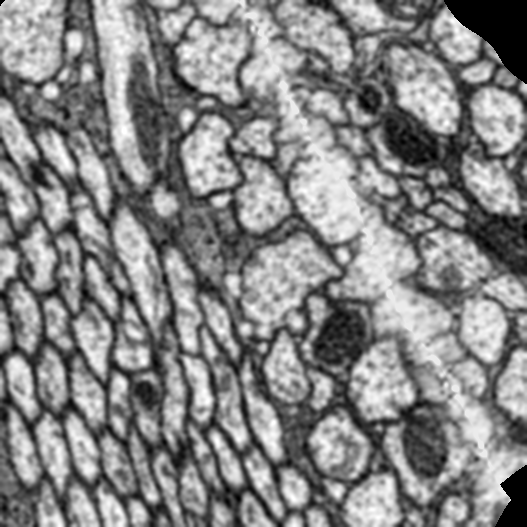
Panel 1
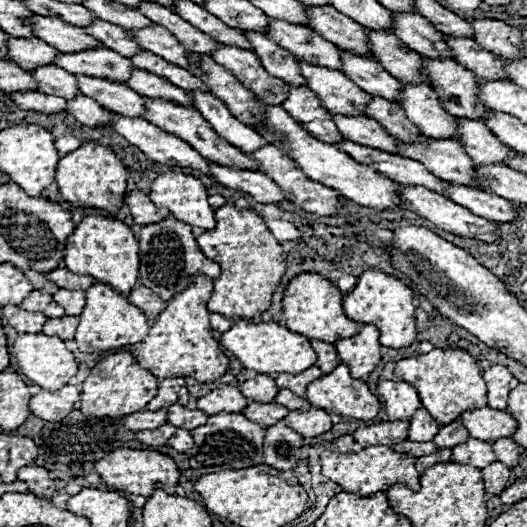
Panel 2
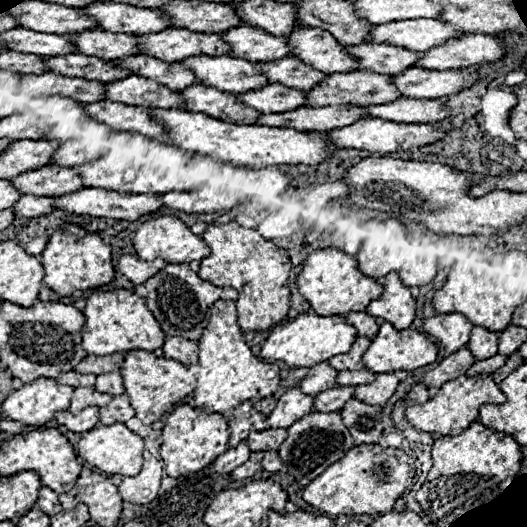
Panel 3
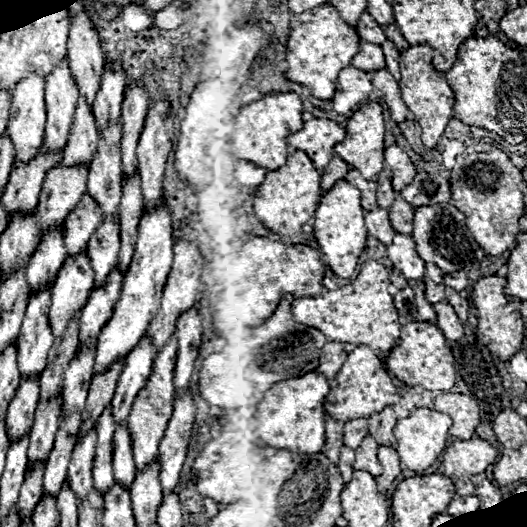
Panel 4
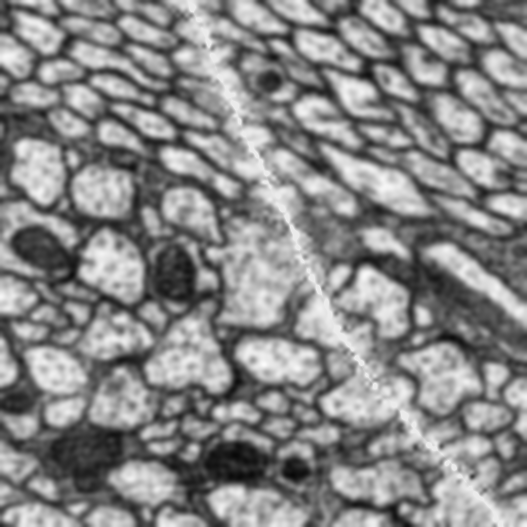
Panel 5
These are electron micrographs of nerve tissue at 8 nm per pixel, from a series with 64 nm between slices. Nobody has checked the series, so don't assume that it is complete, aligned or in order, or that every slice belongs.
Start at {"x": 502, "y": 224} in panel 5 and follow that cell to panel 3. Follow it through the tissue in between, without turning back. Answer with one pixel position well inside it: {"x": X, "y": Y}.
{"x": 372, "y": 136}

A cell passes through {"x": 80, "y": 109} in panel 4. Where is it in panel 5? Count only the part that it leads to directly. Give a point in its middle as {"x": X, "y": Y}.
{"x": 519, "y": 151}

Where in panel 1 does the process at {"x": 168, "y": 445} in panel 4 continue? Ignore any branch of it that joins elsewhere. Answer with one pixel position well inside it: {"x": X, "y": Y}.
{"x": 265, "y": 421}

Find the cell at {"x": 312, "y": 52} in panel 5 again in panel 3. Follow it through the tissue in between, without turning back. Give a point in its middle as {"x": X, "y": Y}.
{"x": 175, "y": 45}

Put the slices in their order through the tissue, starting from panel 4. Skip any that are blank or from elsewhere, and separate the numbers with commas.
4, 3, 2, 1, 5

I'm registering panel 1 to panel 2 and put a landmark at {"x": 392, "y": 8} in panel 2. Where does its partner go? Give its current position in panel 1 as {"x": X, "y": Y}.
{"x": 2, "y": 376}

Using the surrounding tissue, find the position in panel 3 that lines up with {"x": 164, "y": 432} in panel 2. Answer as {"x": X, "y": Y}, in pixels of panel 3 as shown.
{"x": 254, "y": 461}

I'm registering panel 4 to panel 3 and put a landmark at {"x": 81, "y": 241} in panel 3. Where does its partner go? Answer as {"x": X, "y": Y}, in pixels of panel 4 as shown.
{"x": 213, "y": 457}

